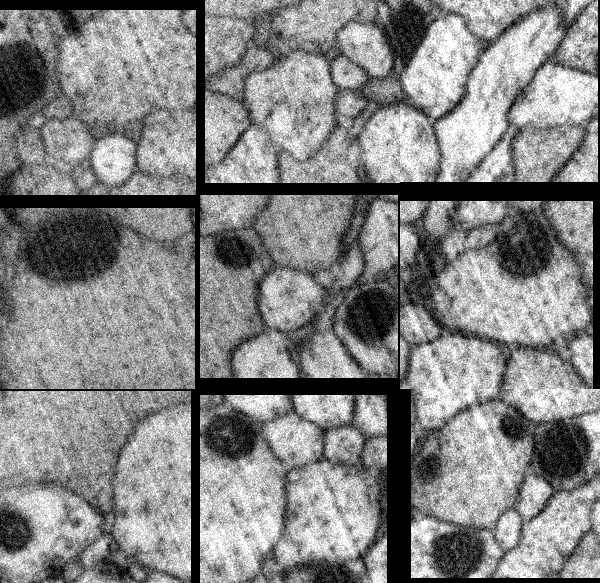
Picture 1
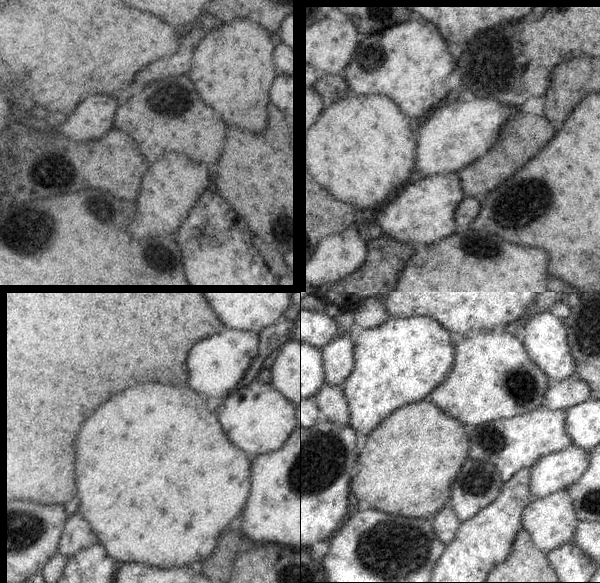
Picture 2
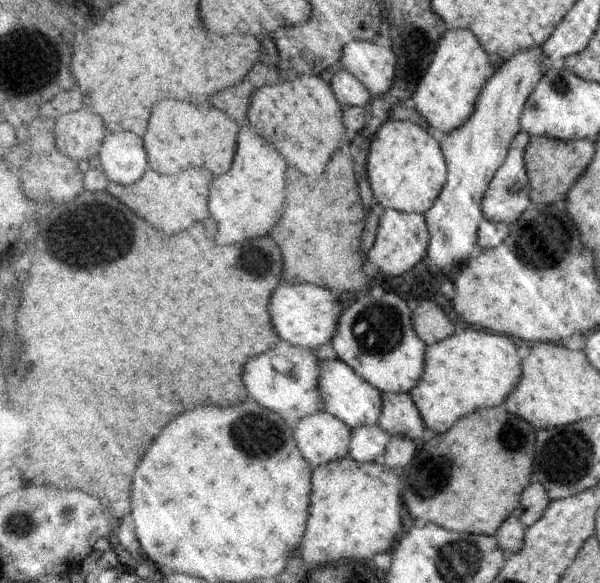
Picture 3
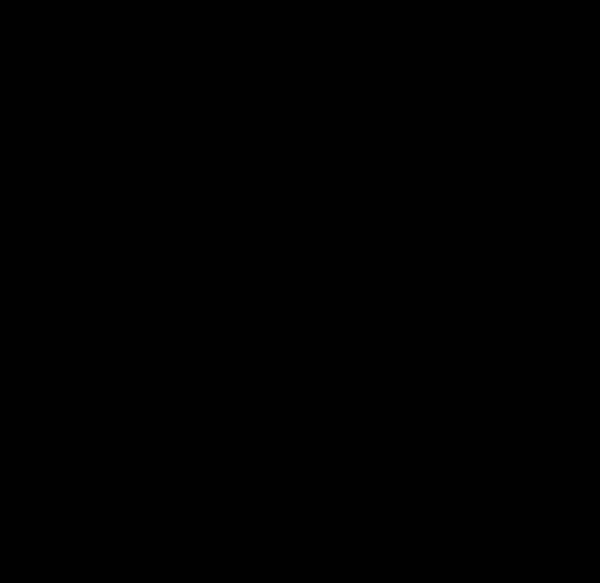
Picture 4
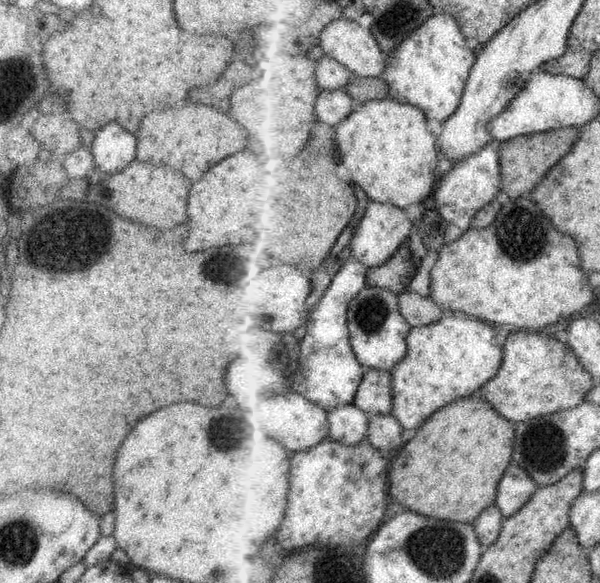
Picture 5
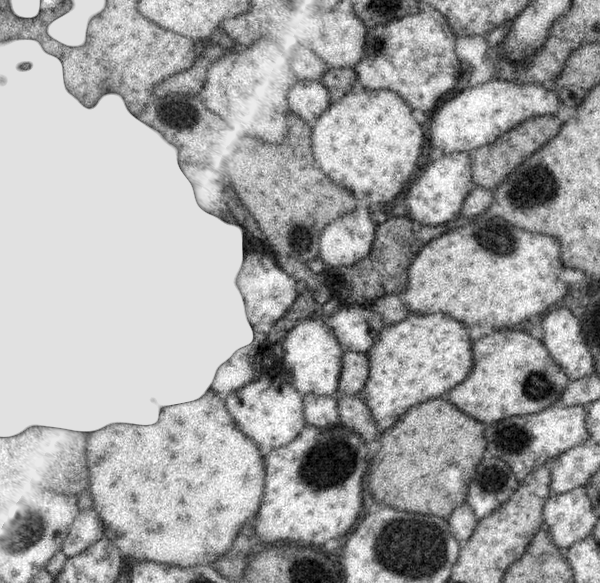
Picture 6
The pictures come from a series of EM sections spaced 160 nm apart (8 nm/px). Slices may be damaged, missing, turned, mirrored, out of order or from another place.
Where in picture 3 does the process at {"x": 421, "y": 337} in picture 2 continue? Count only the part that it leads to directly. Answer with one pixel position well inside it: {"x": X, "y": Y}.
{"x": 472, "y": 370}

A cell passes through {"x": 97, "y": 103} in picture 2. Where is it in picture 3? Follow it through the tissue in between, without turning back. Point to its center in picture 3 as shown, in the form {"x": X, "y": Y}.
{"x": 125, "y": 158}

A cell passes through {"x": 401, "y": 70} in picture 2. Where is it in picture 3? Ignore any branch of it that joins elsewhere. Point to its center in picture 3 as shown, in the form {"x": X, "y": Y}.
{"x": 447, "y": 97}

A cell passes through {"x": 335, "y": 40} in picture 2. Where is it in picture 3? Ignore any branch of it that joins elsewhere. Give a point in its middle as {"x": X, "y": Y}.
{"x": 375, "y": 65}

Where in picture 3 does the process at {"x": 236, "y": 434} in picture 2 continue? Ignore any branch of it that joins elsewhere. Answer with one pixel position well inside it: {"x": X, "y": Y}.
{"x": 323, "y": 439}

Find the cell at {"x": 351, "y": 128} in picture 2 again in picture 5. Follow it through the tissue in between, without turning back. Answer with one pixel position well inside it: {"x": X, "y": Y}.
{"x": 393, "y": 156}

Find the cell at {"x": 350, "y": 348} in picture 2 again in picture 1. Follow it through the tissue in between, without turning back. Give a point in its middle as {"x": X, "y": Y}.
{"x": 373, "y": 417}

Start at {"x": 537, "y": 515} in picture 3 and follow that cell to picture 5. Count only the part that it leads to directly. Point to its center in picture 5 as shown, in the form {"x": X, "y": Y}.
{"x": 516, "y": 490}

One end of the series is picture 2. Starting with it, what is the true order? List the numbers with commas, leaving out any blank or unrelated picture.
2, 6, 5, 1, 3

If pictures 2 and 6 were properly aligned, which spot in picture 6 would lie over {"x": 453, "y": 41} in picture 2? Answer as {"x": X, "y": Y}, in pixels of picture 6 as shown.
{"x": 450, "y": 28}

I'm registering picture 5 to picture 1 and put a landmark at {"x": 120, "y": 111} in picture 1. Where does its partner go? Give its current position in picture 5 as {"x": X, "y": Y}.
{"x": 124, "y": 109}

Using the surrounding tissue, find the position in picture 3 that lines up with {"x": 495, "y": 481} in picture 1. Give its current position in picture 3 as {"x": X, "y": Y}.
{"x": 485, "y": 486}

